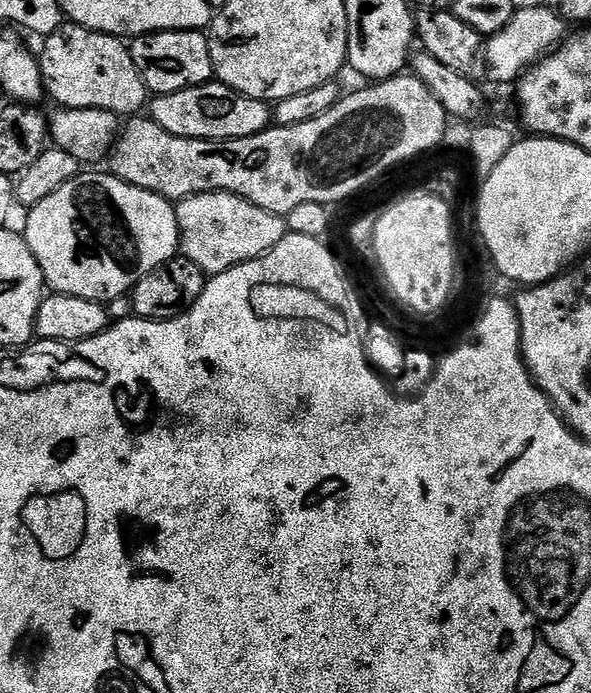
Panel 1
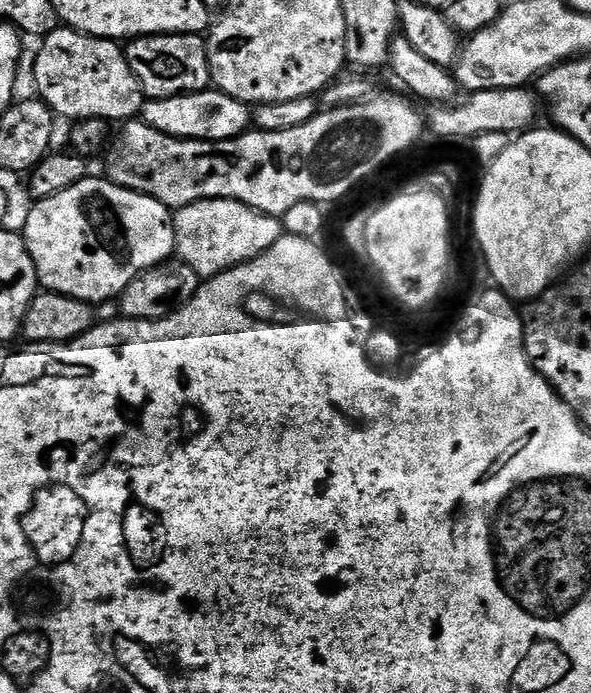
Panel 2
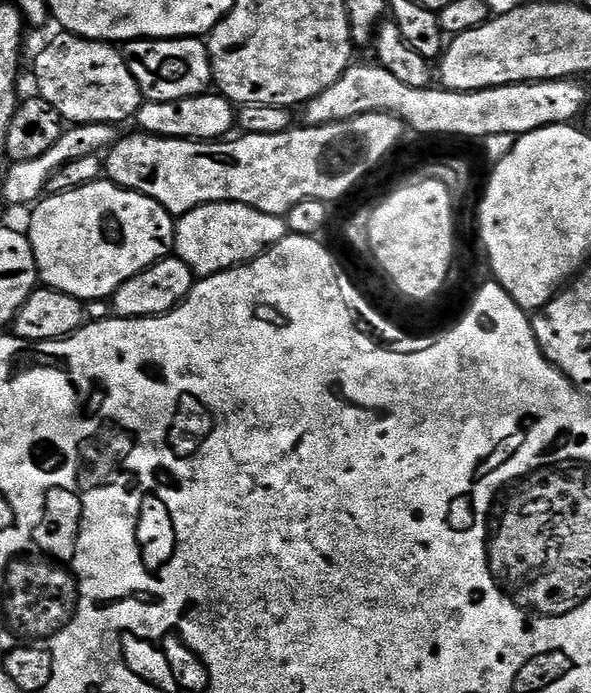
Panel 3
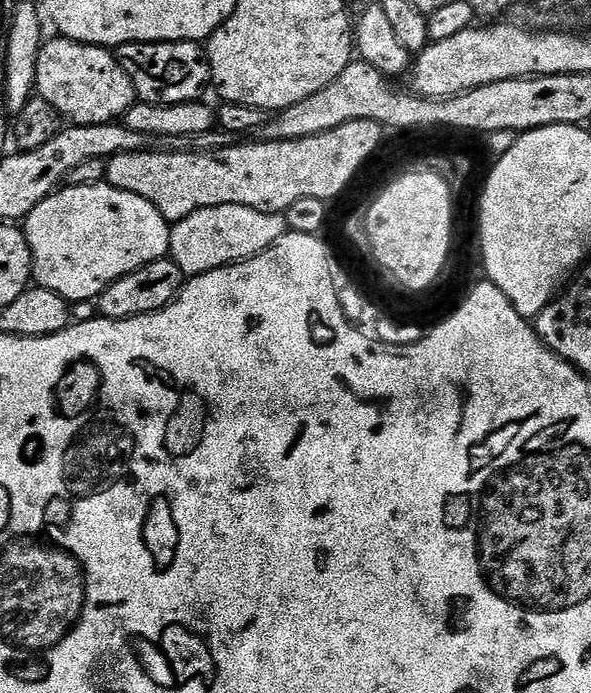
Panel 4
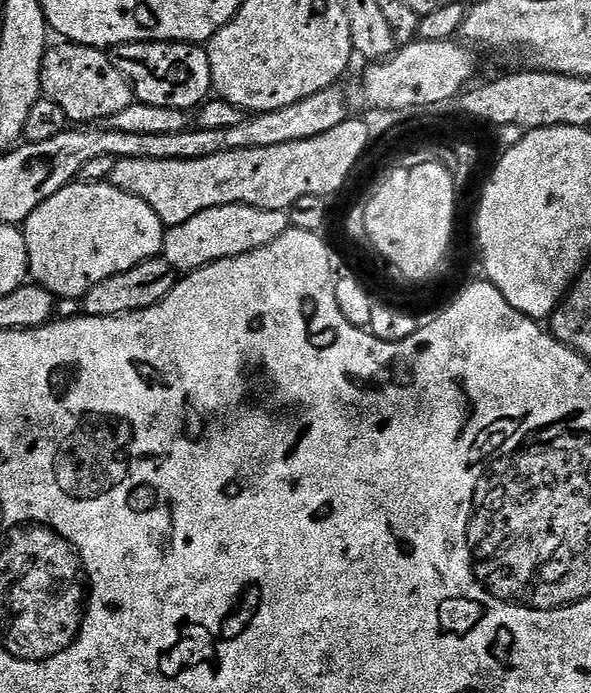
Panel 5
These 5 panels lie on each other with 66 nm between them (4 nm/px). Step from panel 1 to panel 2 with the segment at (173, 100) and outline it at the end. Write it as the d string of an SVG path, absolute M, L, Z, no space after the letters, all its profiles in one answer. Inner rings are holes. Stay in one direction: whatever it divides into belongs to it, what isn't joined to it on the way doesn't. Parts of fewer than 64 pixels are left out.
M219 90L188 92L185 96L171 96L161 100L145 99L142 119L154 130L183 140L233 140L249 131L252 112L249 105L230 98Z

